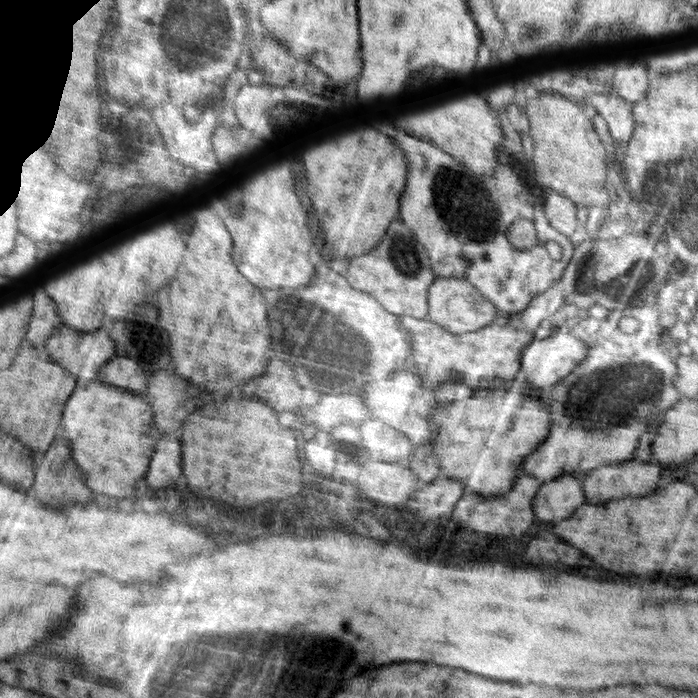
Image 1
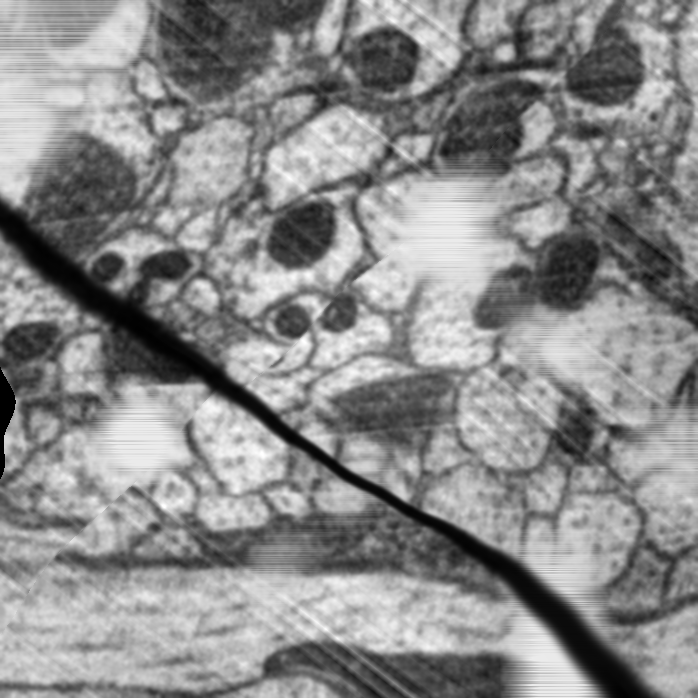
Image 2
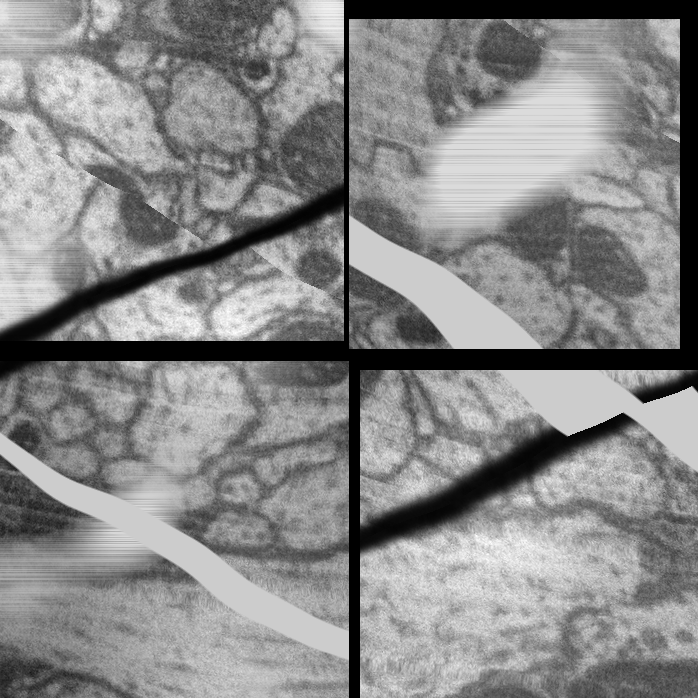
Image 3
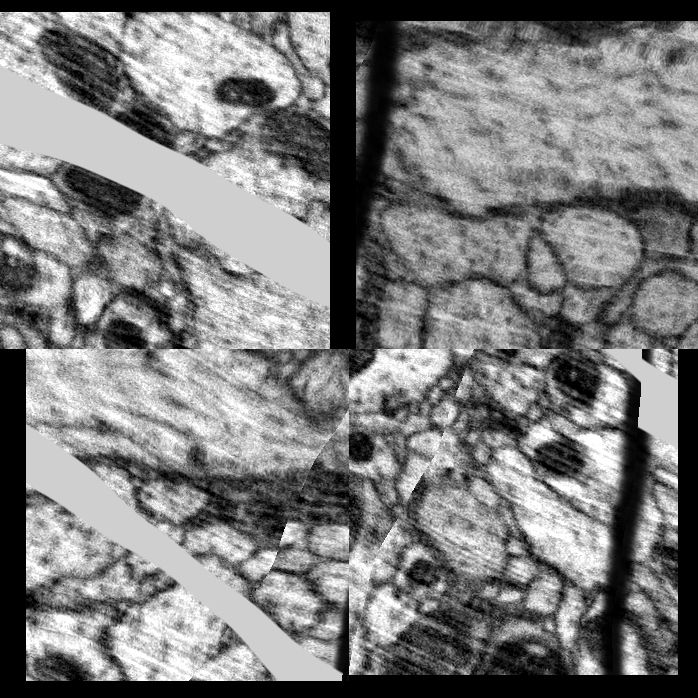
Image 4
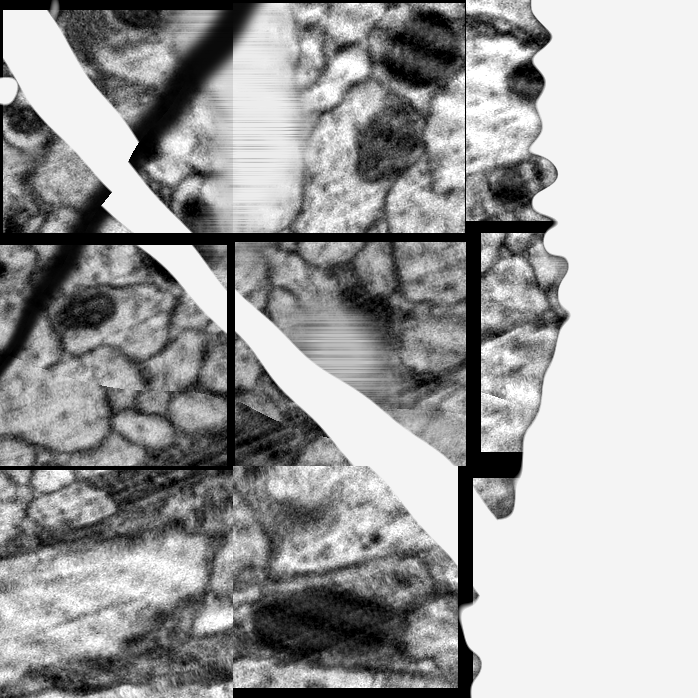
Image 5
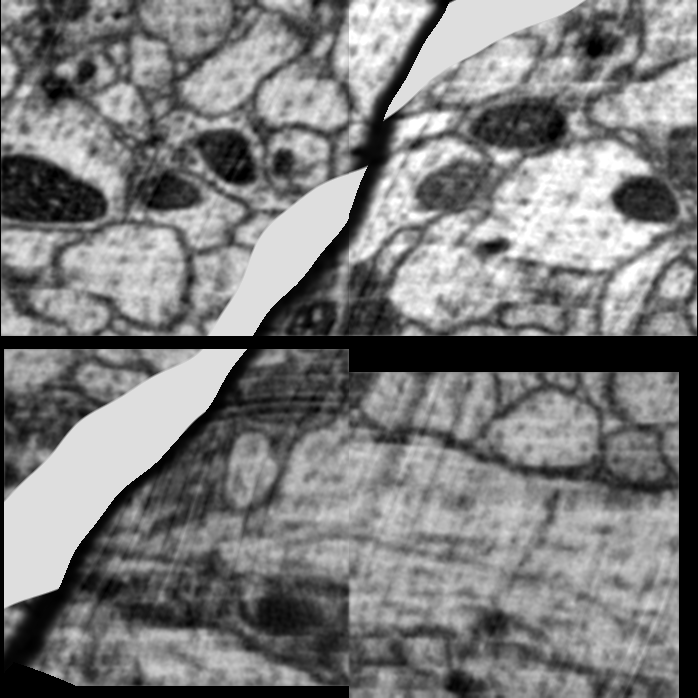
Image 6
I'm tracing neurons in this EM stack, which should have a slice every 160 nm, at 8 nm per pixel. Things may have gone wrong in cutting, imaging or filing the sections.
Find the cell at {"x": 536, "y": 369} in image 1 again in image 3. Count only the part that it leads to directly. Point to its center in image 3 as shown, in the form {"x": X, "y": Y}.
{"x": 320, "y": 270}

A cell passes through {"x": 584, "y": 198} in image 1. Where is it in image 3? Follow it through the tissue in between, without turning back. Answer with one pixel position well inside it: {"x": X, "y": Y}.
{"x": 203, "y": 111}

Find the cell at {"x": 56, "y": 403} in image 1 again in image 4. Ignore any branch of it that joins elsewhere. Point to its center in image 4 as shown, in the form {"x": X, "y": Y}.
{"x": 666, "y": 304}

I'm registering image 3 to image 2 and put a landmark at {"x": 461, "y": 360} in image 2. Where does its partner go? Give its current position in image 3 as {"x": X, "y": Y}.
{"x": 637, "y": 325}

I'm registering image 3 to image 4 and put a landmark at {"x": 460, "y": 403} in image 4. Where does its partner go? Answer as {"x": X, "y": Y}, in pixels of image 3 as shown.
{"x": 222, "y": 234}

